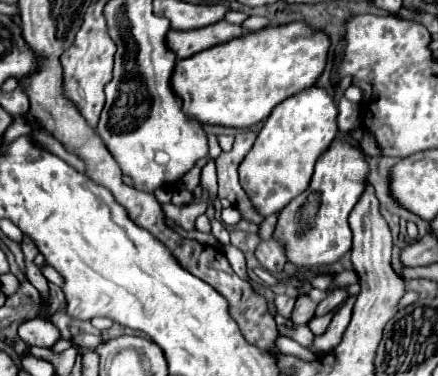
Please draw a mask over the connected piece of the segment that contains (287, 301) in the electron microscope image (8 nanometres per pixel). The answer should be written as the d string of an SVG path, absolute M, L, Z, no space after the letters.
M277 295L275 297L275 307L277 307L277 313L281 317L285 317L287 321L291 321L291 313L293 313L293 299L287 297L287 295Z

